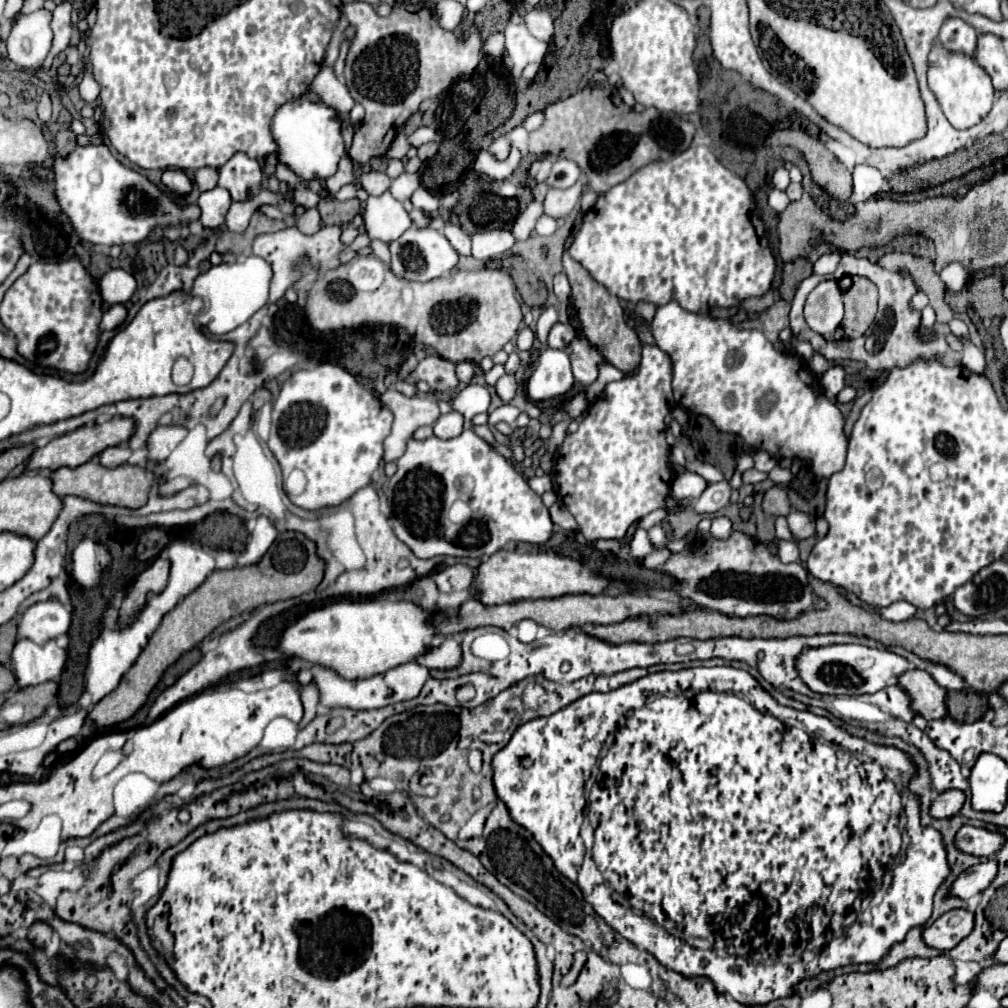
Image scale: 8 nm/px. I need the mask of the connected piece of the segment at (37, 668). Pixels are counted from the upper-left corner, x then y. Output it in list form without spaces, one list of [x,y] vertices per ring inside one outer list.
[[[16,640],[10,658],[18,688],[26,688],[56,680],[64,668],[66,650],[58,648],[54,640],[42,646],[32,640]]]

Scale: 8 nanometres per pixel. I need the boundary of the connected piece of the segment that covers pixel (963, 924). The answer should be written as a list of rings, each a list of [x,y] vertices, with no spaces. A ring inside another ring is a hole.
[[[950,910],[942,914],[932,926],[922,930],[922,938],[928,946],[938,950],[954,948],[974,928],[974,914],[970,910]]]

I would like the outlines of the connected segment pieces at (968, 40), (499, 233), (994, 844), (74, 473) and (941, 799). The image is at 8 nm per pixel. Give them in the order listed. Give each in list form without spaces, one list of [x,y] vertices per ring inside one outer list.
[[[946,18],[942,28],[940,28],[940,42],[954,52],[964,52],[964,54],[974,54],[976,48],[976,30],[966,24],[960,18]]]
[[[494,228],[494,230],[478,230],[472,236],[472,256],[478,260],[490,260],[498,254],[504,254],[516,244],[516,238],[506,228]]]
[[[962,826],[956,836],[954,844],[960,852],[972,854],[972,856],[994,856],[1000,850],[1000,844],[1004,842],[1004,836],[998,832],[988,832],[984,828],[974,828],[974,826]]]
[[[86,462],[76,468],[58,468],[50,474],[50,480],[54,484],[54,488],[52,488],[54,494],[58,494],[58,496],[74,494],[74,496],[96,500],[102,504],[140,508],[148,500],[148,492],[150,492],[150,484],[154,480],[154,474],[148,472],[146,468],[130,466],[130,464],[122,464],[122,466],[110,470],[110,468],[104,468],[96,462]]]
[[[946,790],[942,794],[938,794],[936,800],[932,800],[930,806],[930,816],[932,818],[950,818],[954,814],[960,812],[964,804],[964,792],[962,790]]]

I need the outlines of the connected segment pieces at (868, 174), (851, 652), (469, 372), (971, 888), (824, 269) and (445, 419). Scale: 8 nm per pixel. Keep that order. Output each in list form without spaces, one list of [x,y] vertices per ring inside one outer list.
[[[856,166],[854,168],[854,192],[850,196],[852,202],[864,202],[872,196],[876,196],[882,186],[884,186],[886,178],[878,174],[876,168],[870,166]]]
[[[830,644],[820,648],[804,648],[796,658],[796,672],[802,682],[818,694],[872,694],[888,686],[888,682],[910,668],[908,660],[880,648],[862,644]]]
[[[468,360],[458,362],[456,364],[456,376],[458,376],[460,382],[468,384],[472,380],[472,376],[474,376],[474,362],[468,362]]]
[[[990,858],[988,862],[980,862],[976,866],[970,866],[968,870],[964,870],[954,884],[950,886],[950,894],[962,900],[972,898],[974,894],[980,894],[984,888],[988,888],[988,884],[994,880],[996,876],[996,860]]]
[[[840,252],[822,256],[822,258],[814,264],[814,274],[832,274],[832,272],[836,270],[836,266],[838,266],[838,260],[840,260]]]
[[[460,412],[442,414],[434,424],[434,434],[444,440],[458,436],[462,430],[464,430],[464,416]]]

